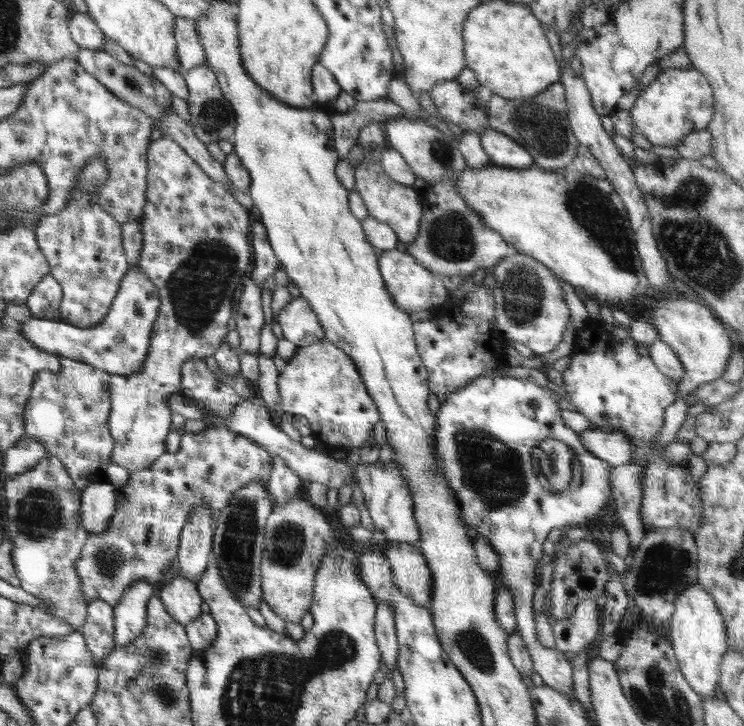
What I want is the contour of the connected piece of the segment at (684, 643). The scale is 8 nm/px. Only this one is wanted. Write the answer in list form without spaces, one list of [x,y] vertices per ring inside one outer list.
[[[698,584],[686,586],[674,601],[674,613],[669,626],[670,646],[684,678],[702,700],[714,697],[720,679],[720,661],[722,655],[728,651],[727,626],[714,597]]]

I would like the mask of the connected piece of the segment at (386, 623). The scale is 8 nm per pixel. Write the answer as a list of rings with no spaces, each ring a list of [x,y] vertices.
[[[377,601],[374,620],[374,634],[376,644],[380,649],[381,658],[386,664],[386,679],[392,679],[393,670],[398,662],[398,643],[396,638],[396,623],[394,622],[394,609],[386,601]]]

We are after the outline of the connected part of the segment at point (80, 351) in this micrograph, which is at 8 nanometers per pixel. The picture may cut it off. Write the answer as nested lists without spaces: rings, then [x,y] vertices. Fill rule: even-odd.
[[[136,264],[128,268],[124,274],[111,310],[99,326],[82,329],[71,326],[65,321],[34,317],[22,321],[23,336],[46,352],[82,361],[110,375],[134,375],[143,369],[143,361],[148,354],[152,328],[157,320],[160,304],[158,288],[140,270],[140,264]]]

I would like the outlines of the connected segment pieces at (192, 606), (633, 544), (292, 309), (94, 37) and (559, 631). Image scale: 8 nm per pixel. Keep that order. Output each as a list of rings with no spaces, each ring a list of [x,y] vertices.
[[[176,576],[176,578],[170,580],[170,582],[160,590],[159,599],[162,601],[164,607],[166,607],[166,611],[168,611],[170,617],[174,618],[174,620],[184,626],[203,613],[200,606],[202,606],[204,599],[202,599],[202,595],[198,592],[196,582],[190,581],[184,576]]]
[[[642,463],[613,465],[610,468],[610,485],[612,485],[610,496],[617,506],[615,516],[629,536],[630,554],[634,554],[634,550],[638,548],[645,535],[644,525],[640,520],[642,476],[644,476]]]
[[[299,296],[280,310],[278,323],[284,333],[284,339],[294,343],[297,348],[314,345],[324,339],[322,324],[312,311],[306,298]]]
[[[87,13],[72,14],[68,22],[70,36],[85,51],[104,53],[105,34]]]
[[[586,599],[576,604],[574,613],[570,617],[553,621],[555,648],[563,653],[579,653],[587,648],[600,630],[599,611],[595,600]]]

